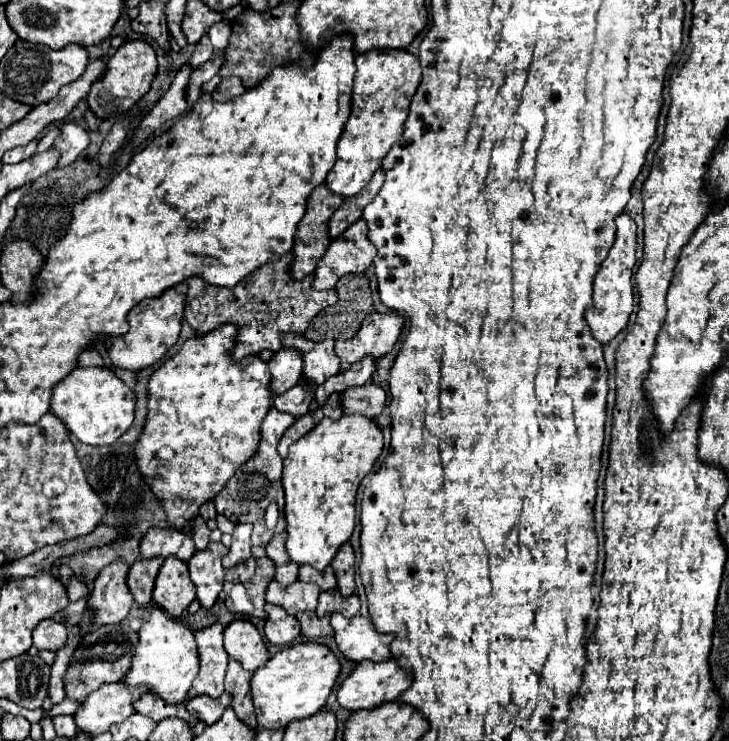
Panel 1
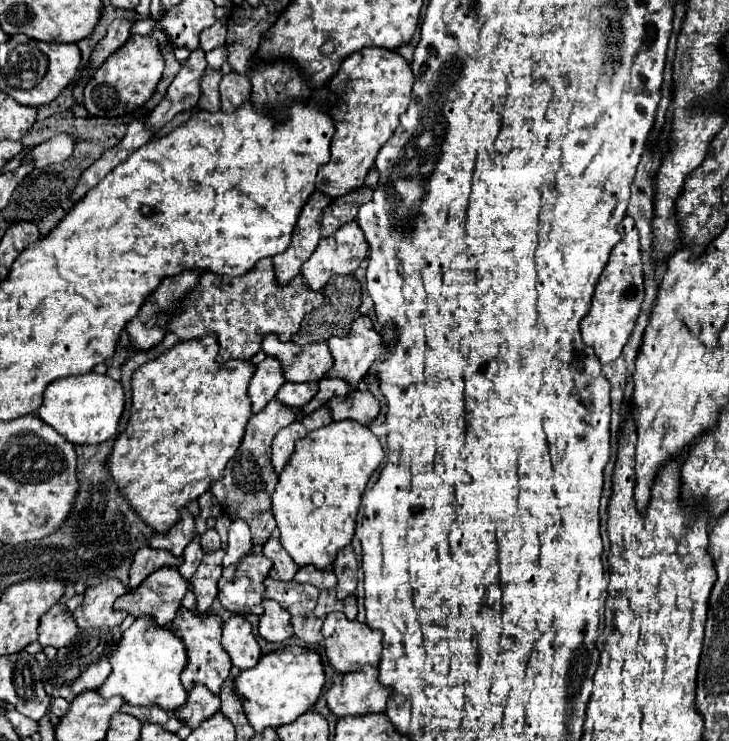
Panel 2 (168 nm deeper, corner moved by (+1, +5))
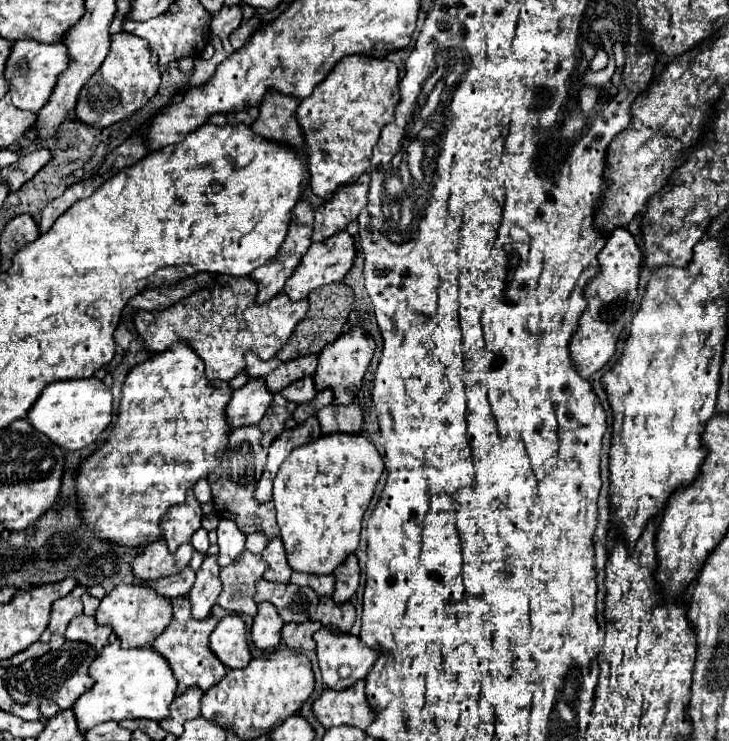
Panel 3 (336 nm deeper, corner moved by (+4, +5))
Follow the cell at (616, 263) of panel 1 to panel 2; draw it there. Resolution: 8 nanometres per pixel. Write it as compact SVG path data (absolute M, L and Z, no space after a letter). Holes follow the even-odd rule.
M630 215L624 217L624 221L618 225L618 231L622 235L620 243L614 245L610 259L606 263L606 269L602 271L596 291L592 297L590 313L580 321L582 339L586 345L594 349L598 359L602 363L608 363L616 359L626 345L636 317L640 313L640 305L644 299L644 285L642 285L642 263L640 263L640 243L638 243L638 231L634 225L634 219Z

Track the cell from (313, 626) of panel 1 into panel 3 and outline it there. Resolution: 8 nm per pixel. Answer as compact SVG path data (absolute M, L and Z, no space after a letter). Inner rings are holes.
M305 621L301 625L295 623L287 623L281 629L281 637L283 643L291 649L303 649L303 651L313 651L315 649L315 641L313 641L313 633L321 629L321 623L315 621Z

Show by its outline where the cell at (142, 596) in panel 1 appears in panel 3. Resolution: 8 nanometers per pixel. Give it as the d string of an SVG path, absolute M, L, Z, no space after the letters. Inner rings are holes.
M163 539L147 545L141 555L135 557L133 561L133 573L137 579L147 581L147 579L159 579L167 575L181 573L193 555L191 545L181 545L175 555L169 553L167 545Z

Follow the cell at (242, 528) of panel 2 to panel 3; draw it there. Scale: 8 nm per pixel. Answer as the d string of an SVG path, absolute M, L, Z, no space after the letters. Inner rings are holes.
M221 519L219 527L217 527L217 545L219 545L219 559L217 563L221 567L227 567L235 561L235 557L239 557L239 553L243 553L245 549L245 535L243 531L235 525L235 521L227 521Z

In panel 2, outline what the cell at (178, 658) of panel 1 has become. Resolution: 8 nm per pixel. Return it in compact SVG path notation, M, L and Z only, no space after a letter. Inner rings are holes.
M138 617L130 629L122 633L122 639L110 657L112 673L98 689L102 697L120 695L130 705L158 705L166 711L174 711L186 703L186 689L180 683L180 673L186 667L186 645L166 627L158 627L152 617Z

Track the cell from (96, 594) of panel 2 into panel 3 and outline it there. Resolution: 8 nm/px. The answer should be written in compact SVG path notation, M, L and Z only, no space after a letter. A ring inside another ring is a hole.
M79 615L77 619L71 621L71 625L67 627L65 639L67 641L79 641L79 643L87 643L91 647L95 647L95 651L101 651L107 645L107 637L111 635L111 627L107 625L97 625L93 621L93 617L87 615Z

